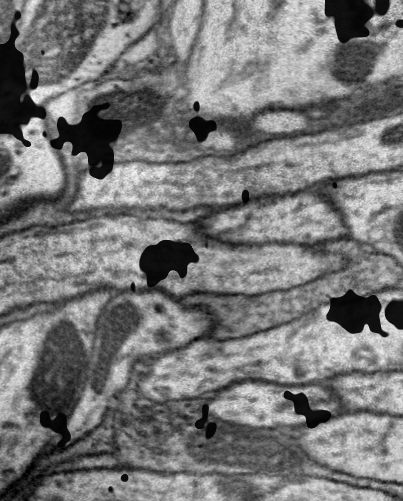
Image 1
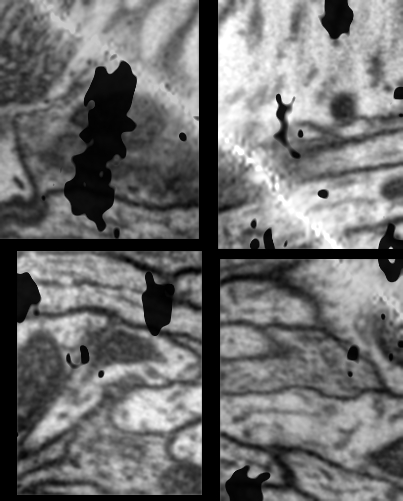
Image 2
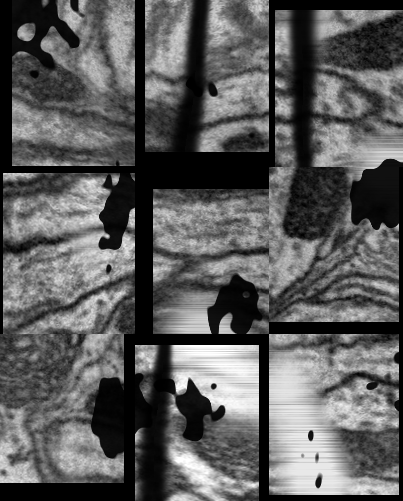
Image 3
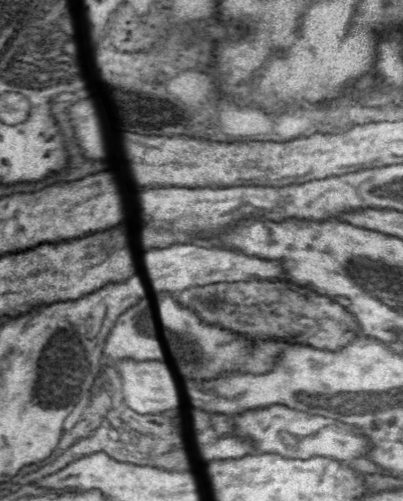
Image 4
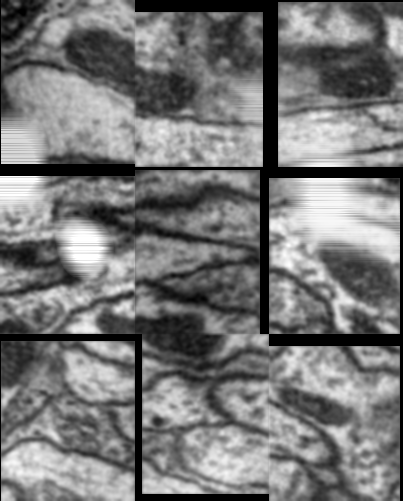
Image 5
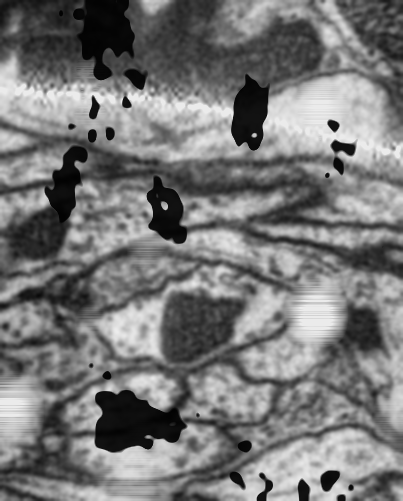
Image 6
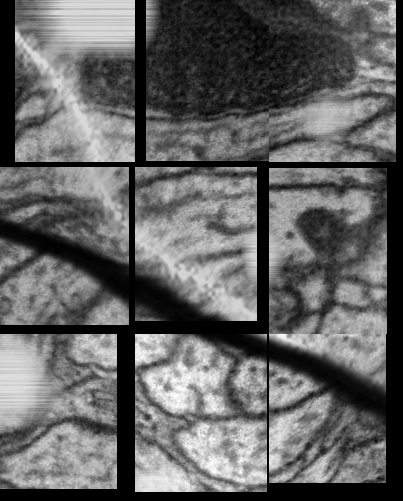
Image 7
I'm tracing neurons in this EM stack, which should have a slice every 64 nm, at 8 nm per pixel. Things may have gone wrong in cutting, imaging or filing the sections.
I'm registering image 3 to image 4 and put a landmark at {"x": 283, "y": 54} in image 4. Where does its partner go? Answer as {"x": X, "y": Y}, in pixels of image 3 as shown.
{"x": 171, "y": 11}

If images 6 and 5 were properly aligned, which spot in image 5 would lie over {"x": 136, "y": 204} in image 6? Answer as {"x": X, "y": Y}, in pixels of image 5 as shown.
{"x": 230, "y": 213}

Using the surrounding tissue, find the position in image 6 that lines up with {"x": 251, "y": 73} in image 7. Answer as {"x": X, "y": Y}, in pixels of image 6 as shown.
{"x": 151, "y": 76}

